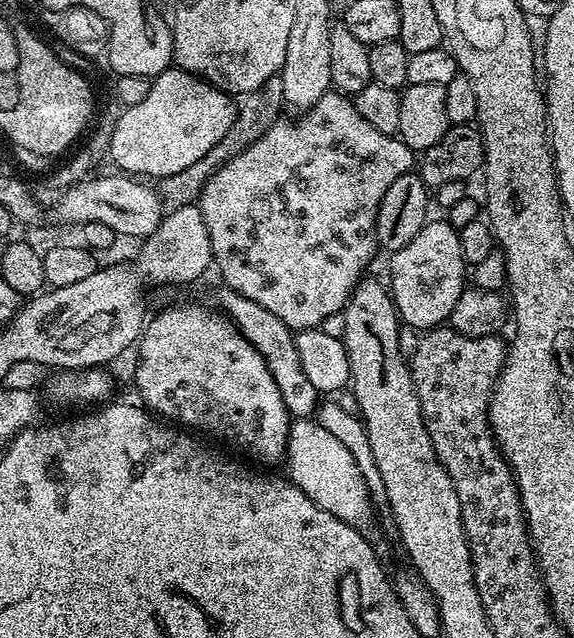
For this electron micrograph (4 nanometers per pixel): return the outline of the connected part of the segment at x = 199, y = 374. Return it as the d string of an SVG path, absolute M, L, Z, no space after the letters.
M176 304L147 321L138 341L139 399L147 411L181 429L209 432L252 460L281 463L288 451L290 417L281 391L274 386L274 374L236 325L212 308Z

